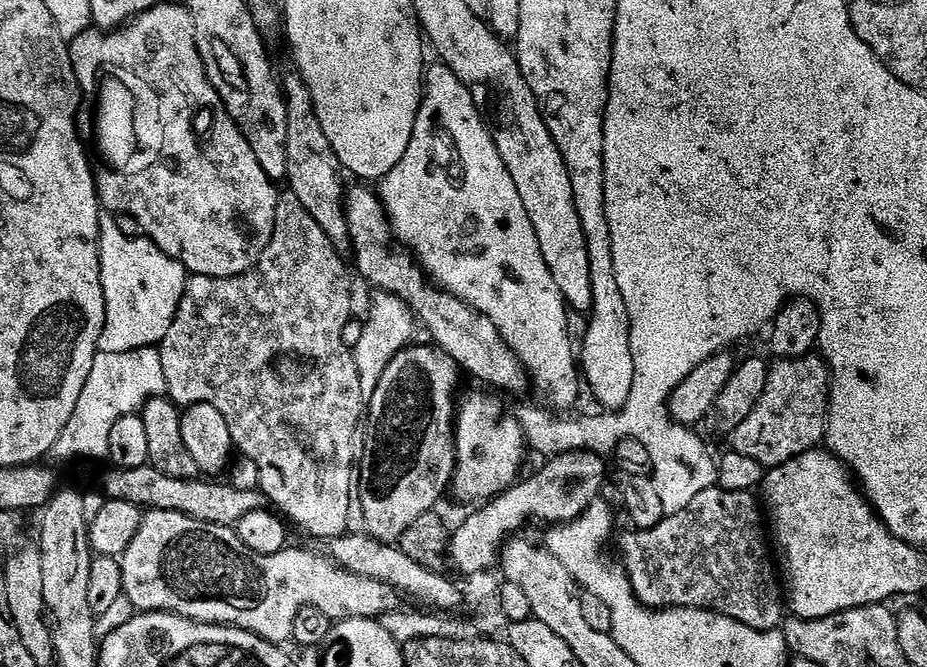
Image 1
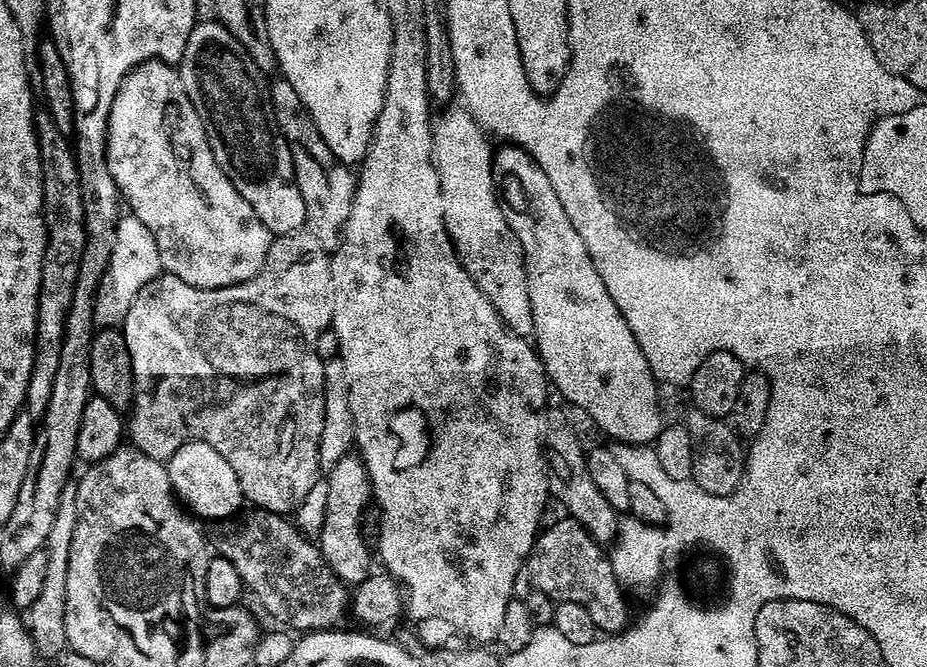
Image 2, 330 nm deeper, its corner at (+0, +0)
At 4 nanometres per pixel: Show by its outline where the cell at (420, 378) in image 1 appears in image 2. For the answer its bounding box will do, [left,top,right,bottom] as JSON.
[318,454,374,586]

